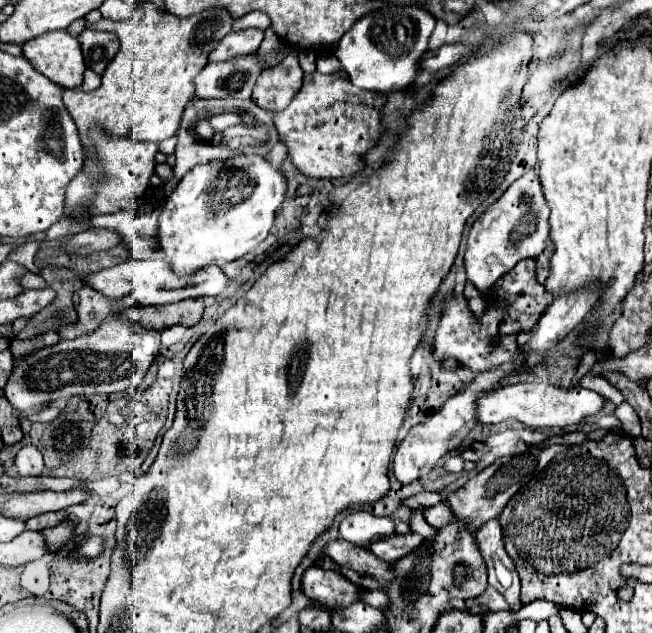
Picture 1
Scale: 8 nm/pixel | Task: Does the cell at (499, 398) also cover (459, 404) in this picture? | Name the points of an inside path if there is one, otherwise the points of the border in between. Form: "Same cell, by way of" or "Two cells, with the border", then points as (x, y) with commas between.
Two cells, with the border (478, 425), (477, 422), (475, 422), (476, 397), (479, 396), (480, 393), (487, 392), (488, 389), (498, 388), (501, 384)

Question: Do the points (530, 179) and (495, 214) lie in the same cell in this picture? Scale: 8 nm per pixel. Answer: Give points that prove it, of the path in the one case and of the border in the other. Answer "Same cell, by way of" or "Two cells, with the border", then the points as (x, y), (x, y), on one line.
Same cell, by way of (514, 192)

